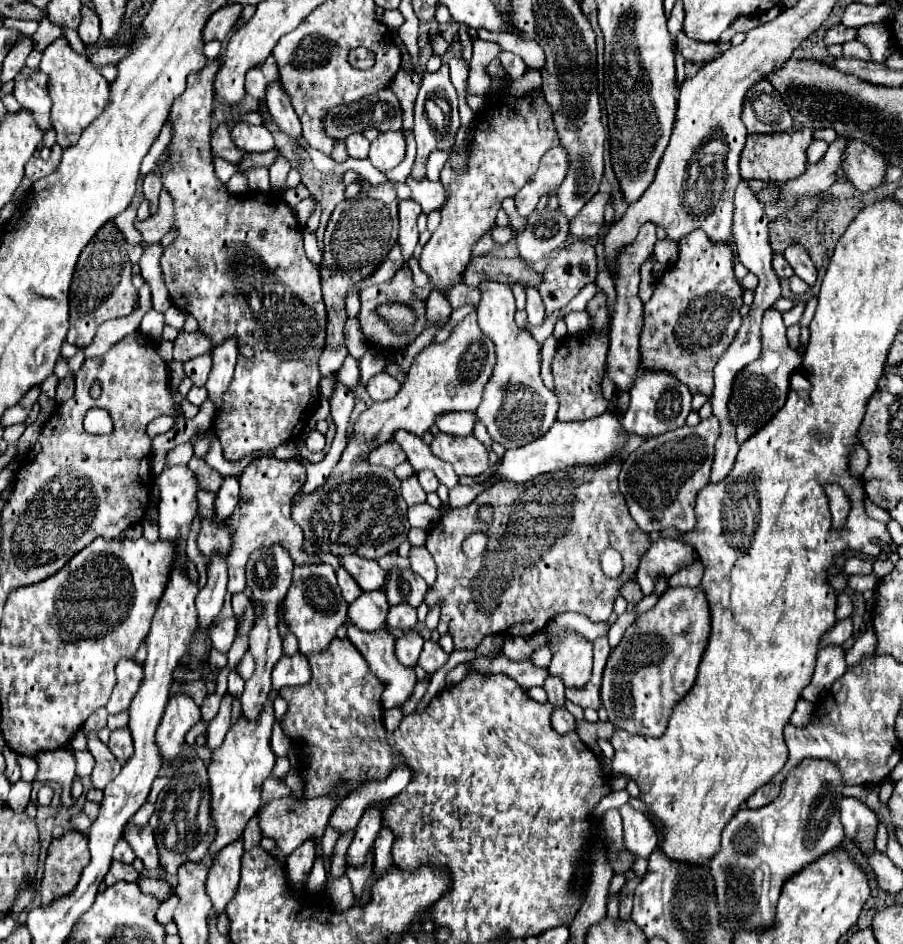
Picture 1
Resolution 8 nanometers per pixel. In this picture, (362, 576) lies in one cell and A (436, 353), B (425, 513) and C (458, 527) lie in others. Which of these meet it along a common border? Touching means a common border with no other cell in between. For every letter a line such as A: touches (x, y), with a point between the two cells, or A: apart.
A: touches (360, 556)
B: apart
C: apart

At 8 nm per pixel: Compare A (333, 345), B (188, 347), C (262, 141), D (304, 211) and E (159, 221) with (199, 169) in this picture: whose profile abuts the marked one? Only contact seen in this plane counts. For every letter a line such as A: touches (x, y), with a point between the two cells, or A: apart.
A: touches (326, 321)
B: touches (208, 335)
C: apart
D: touches (296, 218)
E: touches (172, 205)

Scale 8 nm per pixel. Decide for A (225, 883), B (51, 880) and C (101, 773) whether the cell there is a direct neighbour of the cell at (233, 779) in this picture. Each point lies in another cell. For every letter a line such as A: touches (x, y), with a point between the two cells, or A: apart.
A: touches (225, 845)
B: apart
C: apart

